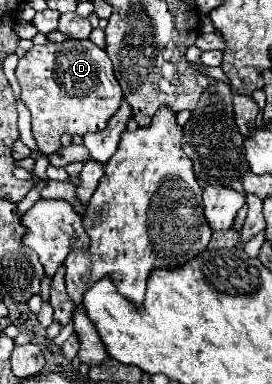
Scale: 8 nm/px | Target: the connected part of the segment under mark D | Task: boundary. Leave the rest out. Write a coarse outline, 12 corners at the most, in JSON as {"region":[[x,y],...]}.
{"region":[[90,40],[32,46],[18,62],[38,150],[100,132],[122,104]]}

